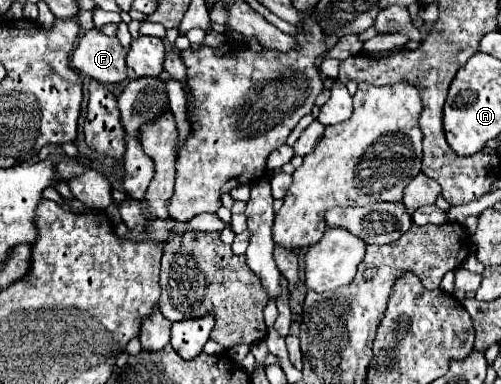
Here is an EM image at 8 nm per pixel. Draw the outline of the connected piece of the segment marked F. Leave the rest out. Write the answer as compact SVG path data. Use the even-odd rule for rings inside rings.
M92 28L78 38L78 44L72 52L72 66L84 76L106 82L126 80L126 52L120 46L118 38L108 38L102 30Z

